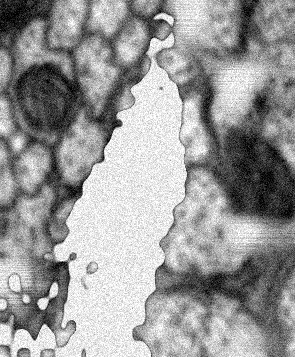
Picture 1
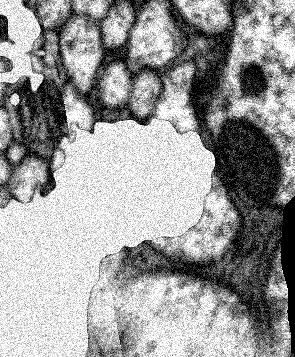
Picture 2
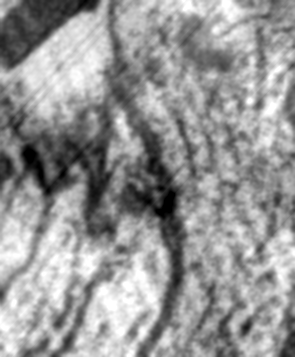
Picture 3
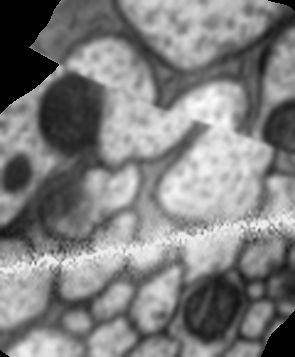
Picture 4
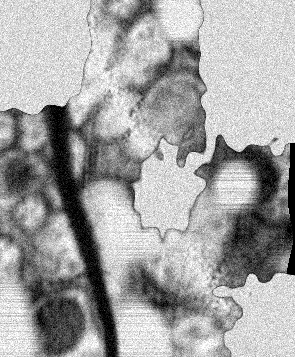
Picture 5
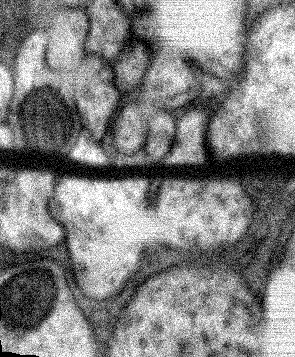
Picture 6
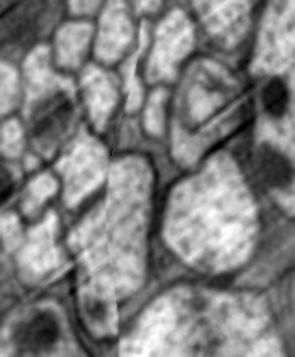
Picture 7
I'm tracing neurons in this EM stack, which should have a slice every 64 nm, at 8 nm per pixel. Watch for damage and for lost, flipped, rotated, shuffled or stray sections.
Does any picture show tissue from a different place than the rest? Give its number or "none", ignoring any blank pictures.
3

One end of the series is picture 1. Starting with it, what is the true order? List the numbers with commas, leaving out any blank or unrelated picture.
1, 6, 2, 4, 5, 7

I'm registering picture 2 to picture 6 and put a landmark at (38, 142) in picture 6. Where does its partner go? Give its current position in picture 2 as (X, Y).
(32, 123)

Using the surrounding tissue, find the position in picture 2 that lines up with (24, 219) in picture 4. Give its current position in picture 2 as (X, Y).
(223, 52)

